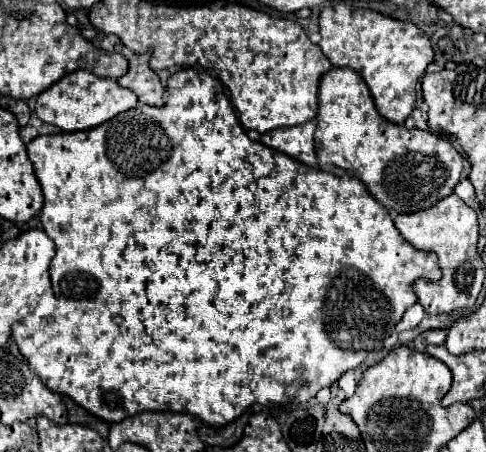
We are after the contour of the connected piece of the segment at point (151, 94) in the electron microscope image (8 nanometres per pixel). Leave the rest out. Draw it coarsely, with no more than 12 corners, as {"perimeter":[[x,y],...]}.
{"perimeter":[[122,47],[130,69],[118,79],[142,103],[160,107],[164,87],[148,55]]}

